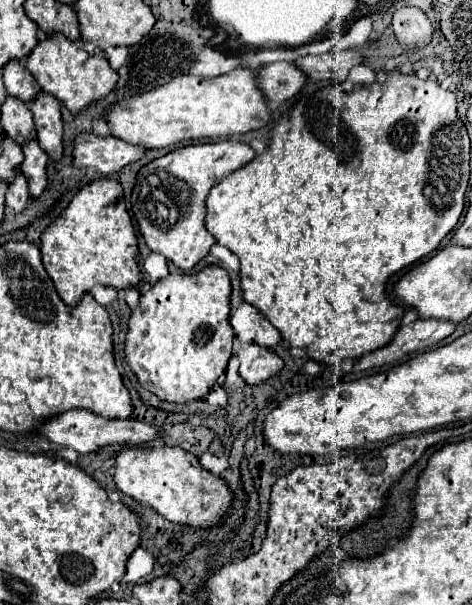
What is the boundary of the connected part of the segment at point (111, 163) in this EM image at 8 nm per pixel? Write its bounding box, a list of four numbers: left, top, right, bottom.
[72,133,144,175]

